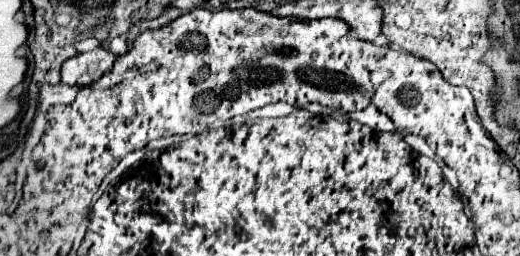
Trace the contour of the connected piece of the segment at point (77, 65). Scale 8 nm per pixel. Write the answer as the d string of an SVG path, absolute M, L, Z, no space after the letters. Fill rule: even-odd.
M96 47L86 53L78 53L76 57L64 61L62 65L62 83L64 85L88 85L106 73L114 63L114 53L104 47Z

